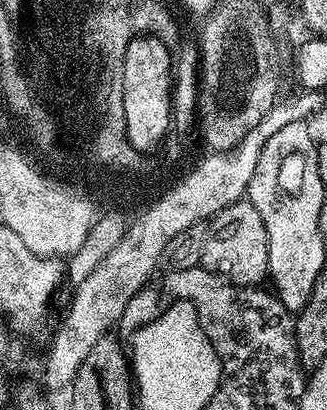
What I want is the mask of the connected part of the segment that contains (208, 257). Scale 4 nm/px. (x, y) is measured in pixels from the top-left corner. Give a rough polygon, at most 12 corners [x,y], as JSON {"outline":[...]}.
{"outline":[[244,198],[211,217],[202,267],[231,286],[268,279],[261,214]]}

